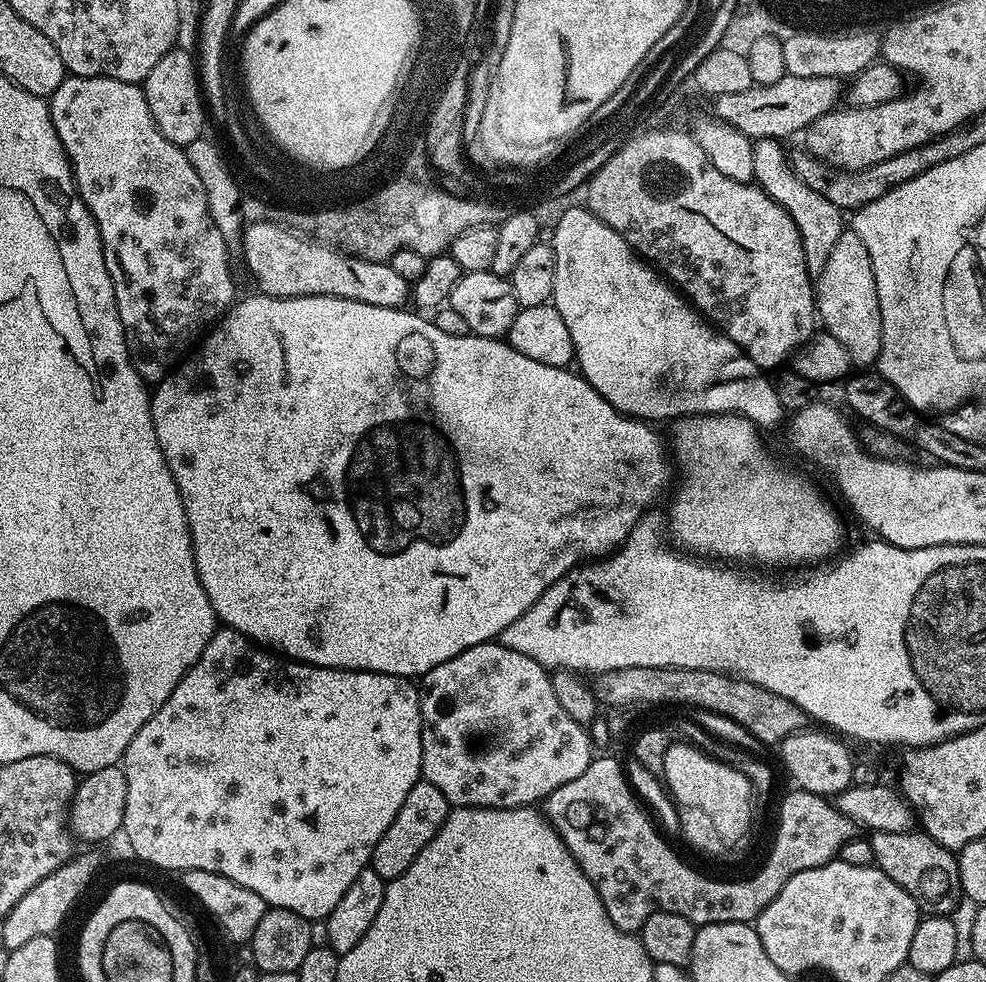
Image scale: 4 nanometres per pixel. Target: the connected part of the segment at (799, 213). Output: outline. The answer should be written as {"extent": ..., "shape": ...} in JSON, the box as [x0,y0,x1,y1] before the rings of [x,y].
{"extent":[752,137,846,274],"shape":[[[770,137],[752,140],[752,153],[754,154],[754,170],[752,176],[768,196],[774,198],[782,206],[794,224],[798,226],[800,237],[803,240],[804,253],[808,262],[808,271],[819,274],[822,266],[826,266],[826,258],[830,258],[830,250],[834,250],[834,242],[846,231],[846,220],[843,220],[841,209],[834,206],[818,190],[810,190],[810,186],[797,174],[793,161],[788,160],[784,153],[783,143],[779,139]]]}

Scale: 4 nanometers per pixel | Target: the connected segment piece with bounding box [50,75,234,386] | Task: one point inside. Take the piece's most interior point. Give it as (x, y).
(165, 257)

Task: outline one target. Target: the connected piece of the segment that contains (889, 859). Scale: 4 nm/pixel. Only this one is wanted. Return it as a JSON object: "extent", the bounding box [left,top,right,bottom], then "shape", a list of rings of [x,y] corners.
{"extent":[872,831,962,917],"shape":[[[927,831],[872,832],[876,864],[920,907],[924,916],[951,917],[962,901],[960,891],[960,862],[951,848],[943,848]]]}

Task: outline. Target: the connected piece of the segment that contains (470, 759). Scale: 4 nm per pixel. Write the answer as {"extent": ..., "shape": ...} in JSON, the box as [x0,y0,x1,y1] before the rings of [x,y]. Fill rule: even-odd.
{"extent":[418,642,594,808],"shape":[[[489,642],[470,646],[470,650],[462,650],[462,654],[450,658],[450,662],[442,662],[442,666],[434,666],[434,670],[427,672],[419,681],[418,691],[420,693],[420,737],[422,738],[420,770],[427,783],[442,790],[449,805],[458,808],[526,808],[537,802],[547,801],[550,793],[558,790],[558,786],[566,786],[566,782],[574,782],[574,778],[578,778],[578,774],[582,774],[582,770],[586,770],[586,766],[594,758],[589,733],[583,725],[572,720],[569,714],[562,710],[549,669],[534,662],[534,658],[526,658],[526,654],[518,654],[518,650],[510,650],[505,644]]]}

